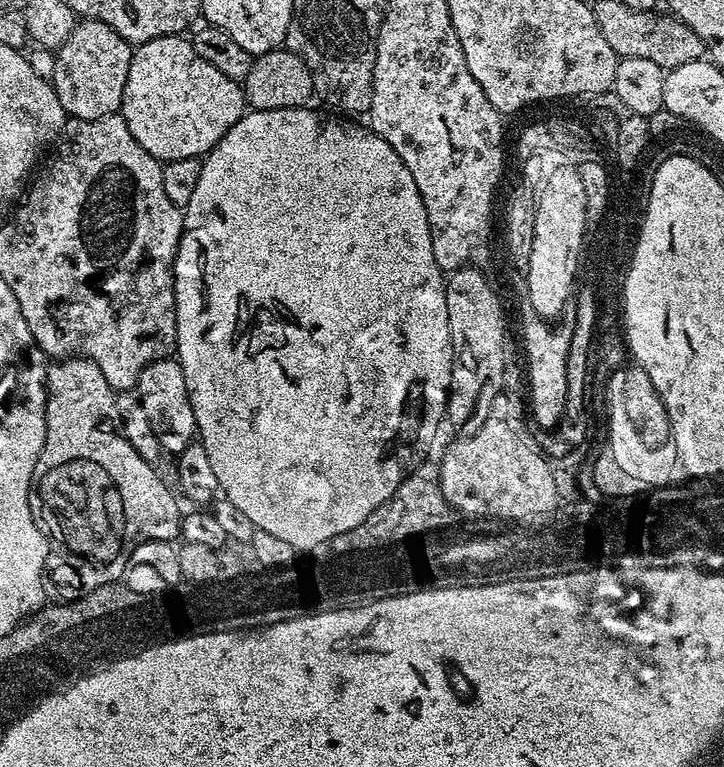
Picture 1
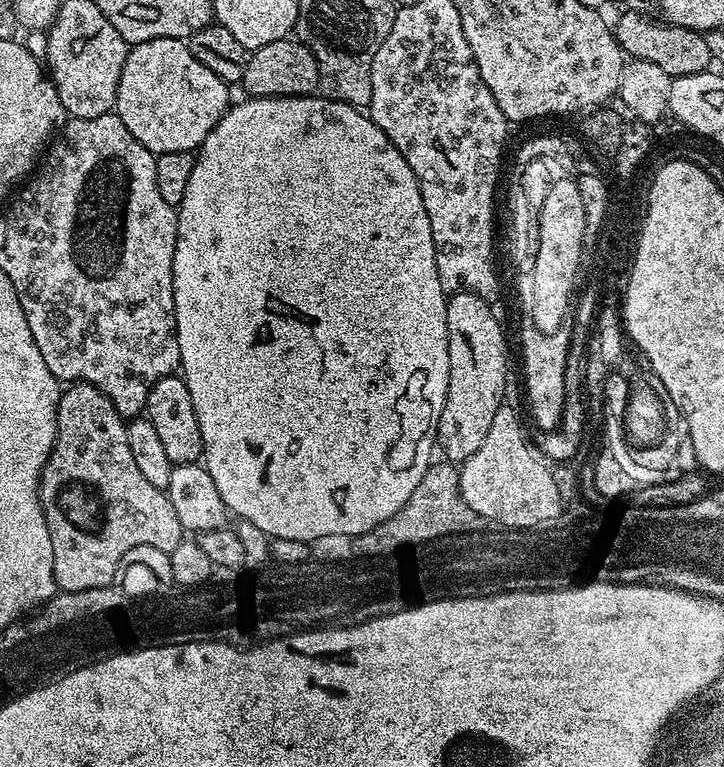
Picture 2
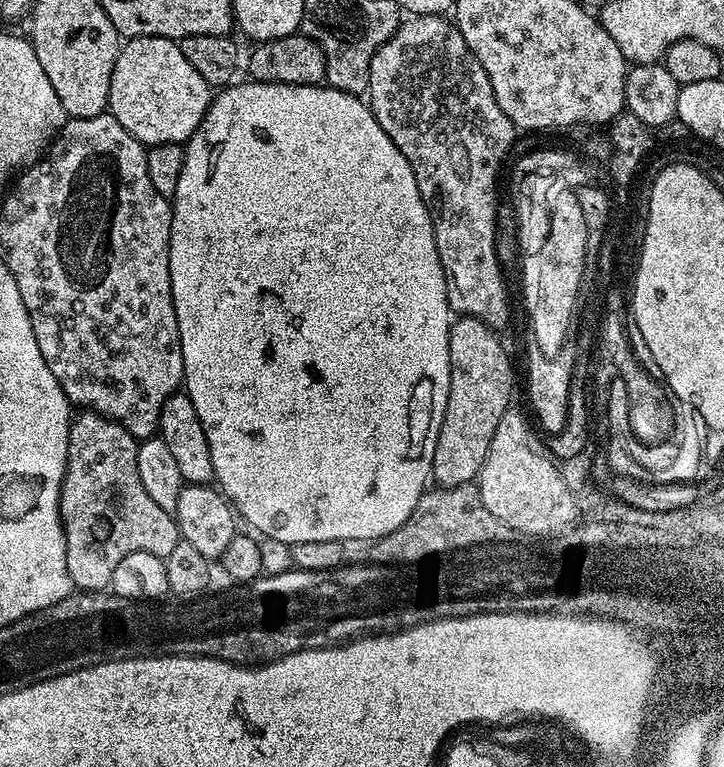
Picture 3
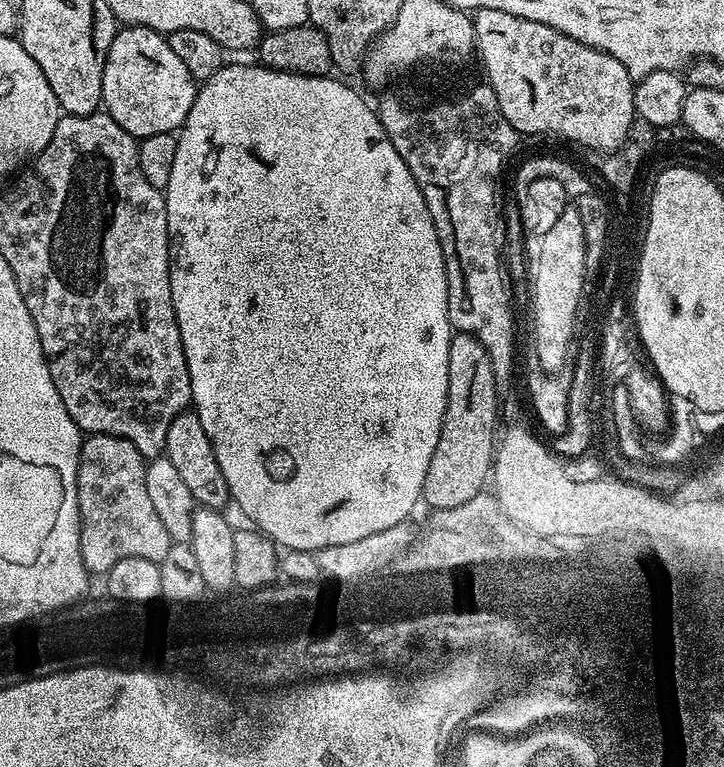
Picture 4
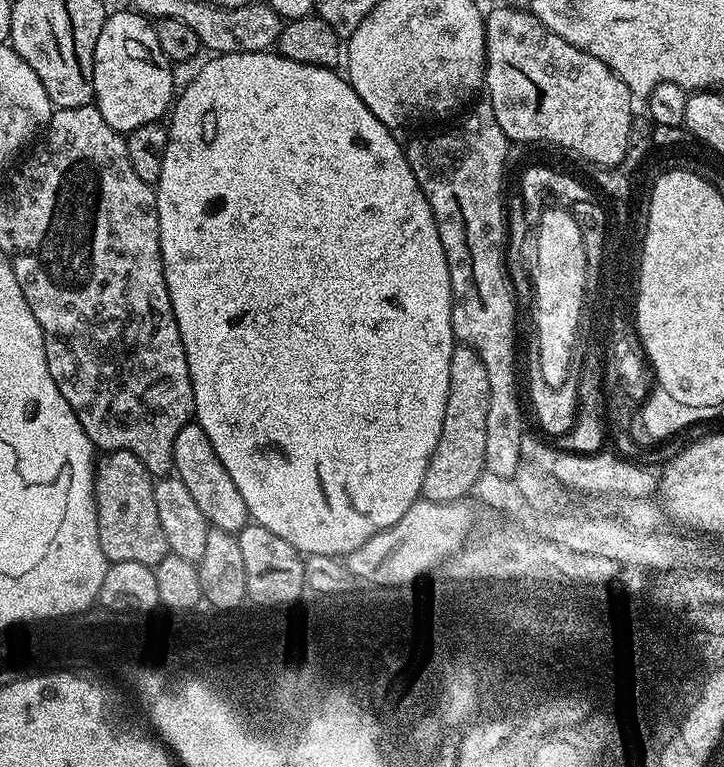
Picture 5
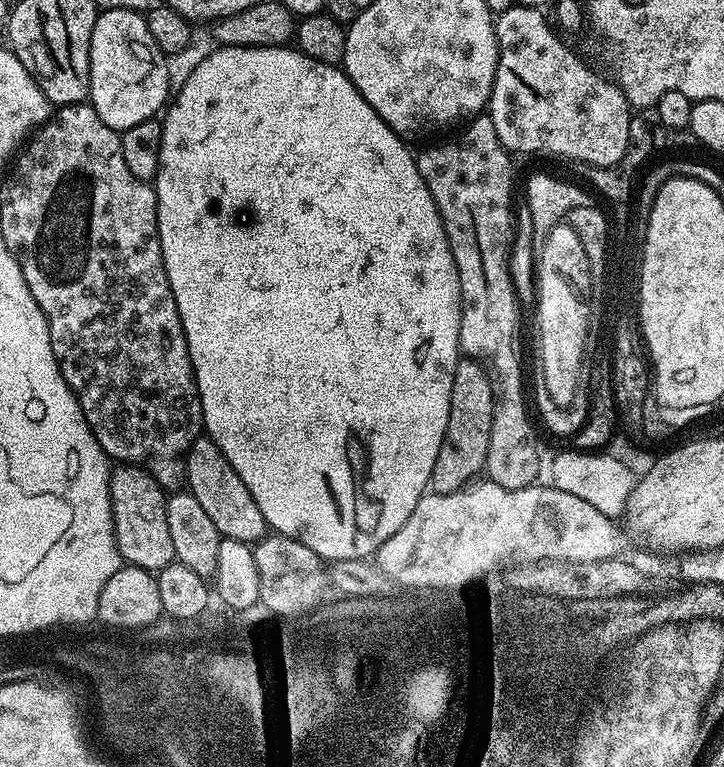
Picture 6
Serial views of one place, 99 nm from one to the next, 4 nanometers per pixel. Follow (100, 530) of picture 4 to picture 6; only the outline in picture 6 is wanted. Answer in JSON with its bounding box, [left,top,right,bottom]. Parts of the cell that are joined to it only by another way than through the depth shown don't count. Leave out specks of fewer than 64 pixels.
[110,463,176,574]

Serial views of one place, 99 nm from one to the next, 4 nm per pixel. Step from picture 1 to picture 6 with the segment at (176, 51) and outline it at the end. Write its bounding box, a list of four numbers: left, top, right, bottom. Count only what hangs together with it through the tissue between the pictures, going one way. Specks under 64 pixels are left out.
[88,8,170,130]

